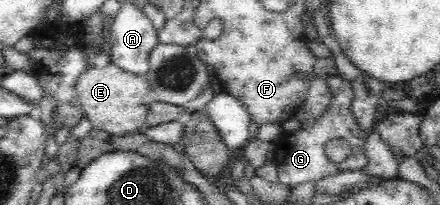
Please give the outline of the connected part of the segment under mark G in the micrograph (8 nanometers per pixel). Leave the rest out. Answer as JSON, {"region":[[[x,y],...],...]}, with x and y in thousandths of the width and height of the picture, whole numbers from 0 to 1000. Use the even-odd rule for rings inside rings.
{"region":[[[752,366],[741,380],[743,415],[757,454],[757,483],[745,532],[723,580],[702,595],[705,576],[684,571],[686,600],[680,639],[657,639],[657,663],[643,688],[639,722],[625,732],[625,785],[632,849],[632,888],[648,898],[666,922],[675,898],[702,888],[702,878],[730,878],[741,859],[752,859],[786,829],[820,829],[834,810],[834,756],[830,756],[830,683],[820,663],[823,629],[816,600],[807,590],[807,561],[798,541],[798,498],[805,488],[805,454],[795,400],[766,366]],[[770,673],[789,683],[798,712],[798,746],[773,795],[757,795],[739,756],[739,702],[745,683]]]}

